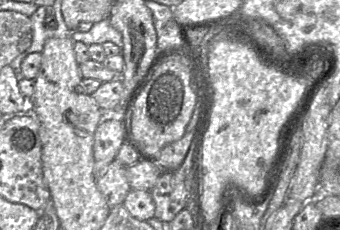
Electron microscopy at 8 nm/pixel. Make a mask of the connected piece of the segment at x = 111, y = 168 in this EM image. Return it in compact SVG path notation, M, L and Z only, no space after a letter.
M115 159L108 166L105 174L97 179L97 187L110 208L122 205L131 190L126 176L126 167L128 166Z

